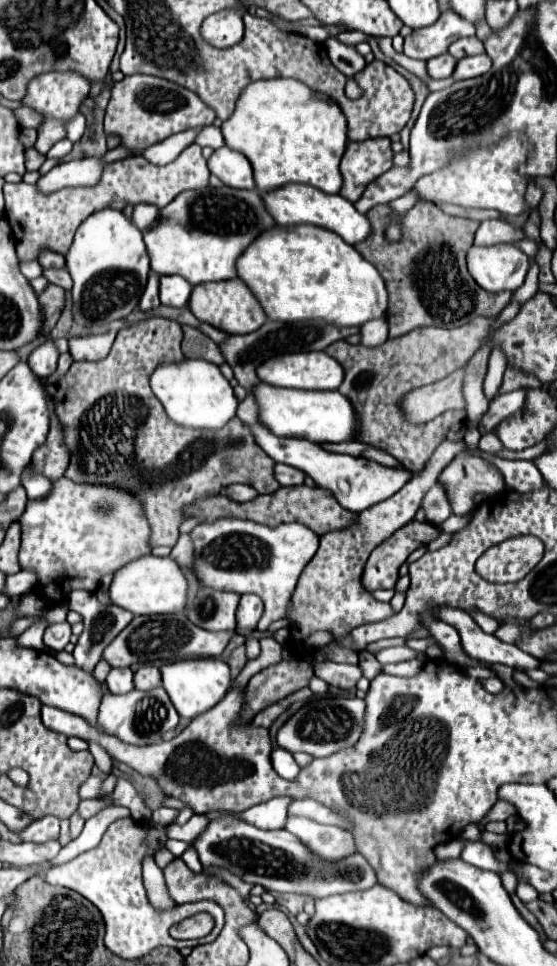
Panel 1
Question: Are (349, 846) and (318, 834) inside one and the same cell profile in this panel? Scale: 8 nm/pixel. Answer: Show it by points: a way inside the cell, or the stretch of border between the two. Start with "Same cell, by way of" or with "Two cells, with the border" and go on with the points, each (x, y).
Same cell, by way of (334, 843)

